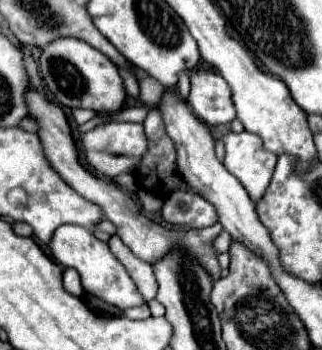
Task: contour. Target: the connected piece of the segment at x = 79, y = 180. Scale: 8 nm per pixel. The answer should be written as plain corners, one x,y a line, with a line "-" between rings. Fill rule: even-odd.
35,88
29,90
29,94
27,94
27,104
29,104
29,114
35,116
37,122
39,122
39,138
41,138
43,152
45,152
47,162
51,162
51,166
55,166
55,170
59,172
59,176
61,176
69,186
73,186
83,198
91,200
93,204
97,204
97,206
103,210
103,216
115,224
117,236
123,240
123,244
127,244
127,246
133,250
135,256
139,256
139,258
145,260
145,262
153,262
155,258
163,256
171,246
179,244
181,248
185,248
187,252
191,252
191,256
195,256
195,258
207,268
207,272
211,274
213,280
219,280
217,254
215,254
215,250
211,248
211,240
223,230
219,222
217,222
215,226
205,228
205,230
187,230
187,232
181,232
181,230
173,230
173,228
161,226
161,224
153,222
149,216
143,216
141,210
139,210
139,206
135,204
135,200
133,200
119,184
115,184
115,182
109,180
109,178
93,176
93,174
79,162
77,146
75,146
75,140
73,140
73,134
71,134
67,116
65,116
65,112
63,112
57,104
47,102

